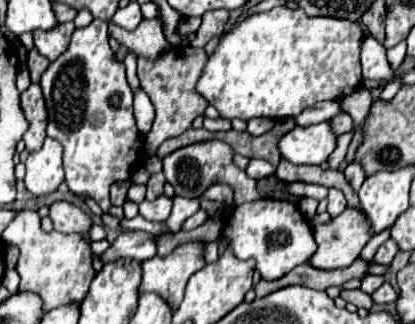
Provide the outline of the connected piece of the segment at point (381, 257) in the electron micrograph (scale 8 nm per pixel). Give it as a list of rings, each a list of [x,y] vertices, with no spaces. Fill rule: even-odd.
[[[386,240],[386,242],[378,248],[378,252],[374,254],[374,262],[386,266],[386,264],[392,262],[392,258],[396,256],[396,252],[398,252],[398,248],[394,248],[394,240]]]

